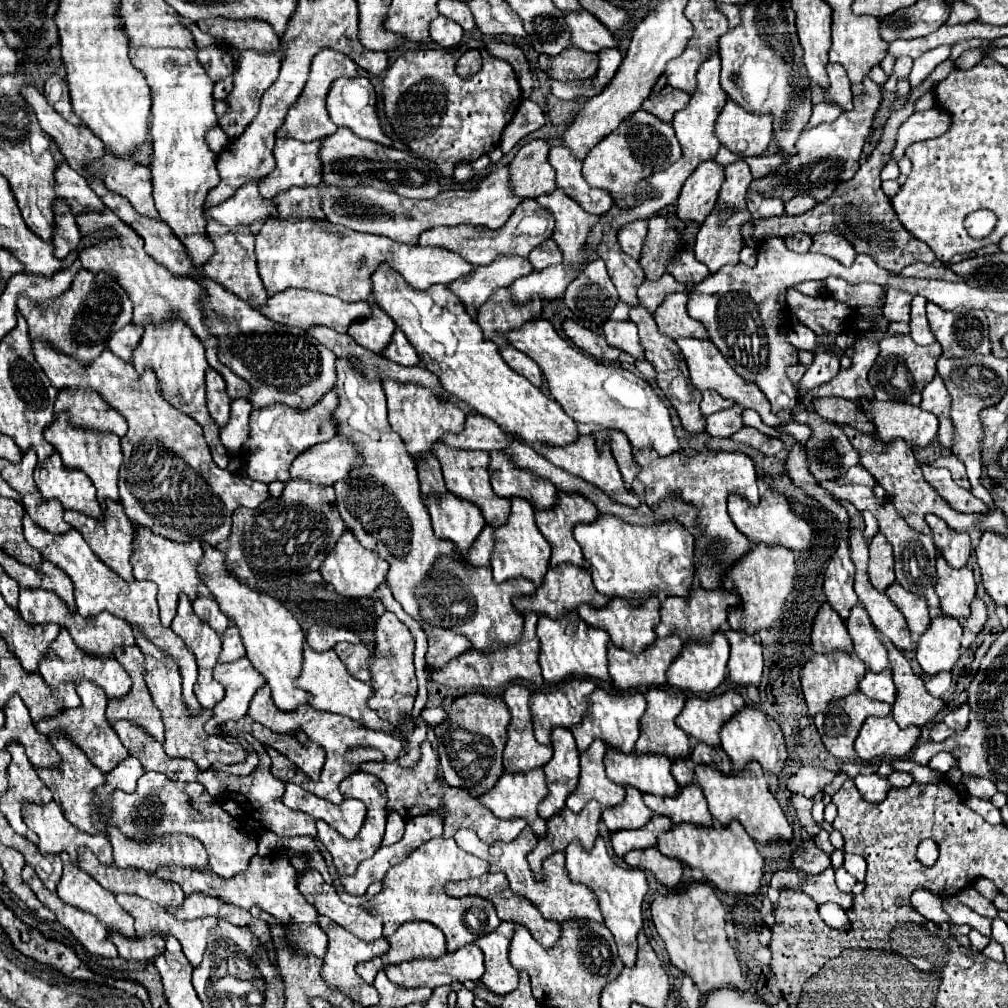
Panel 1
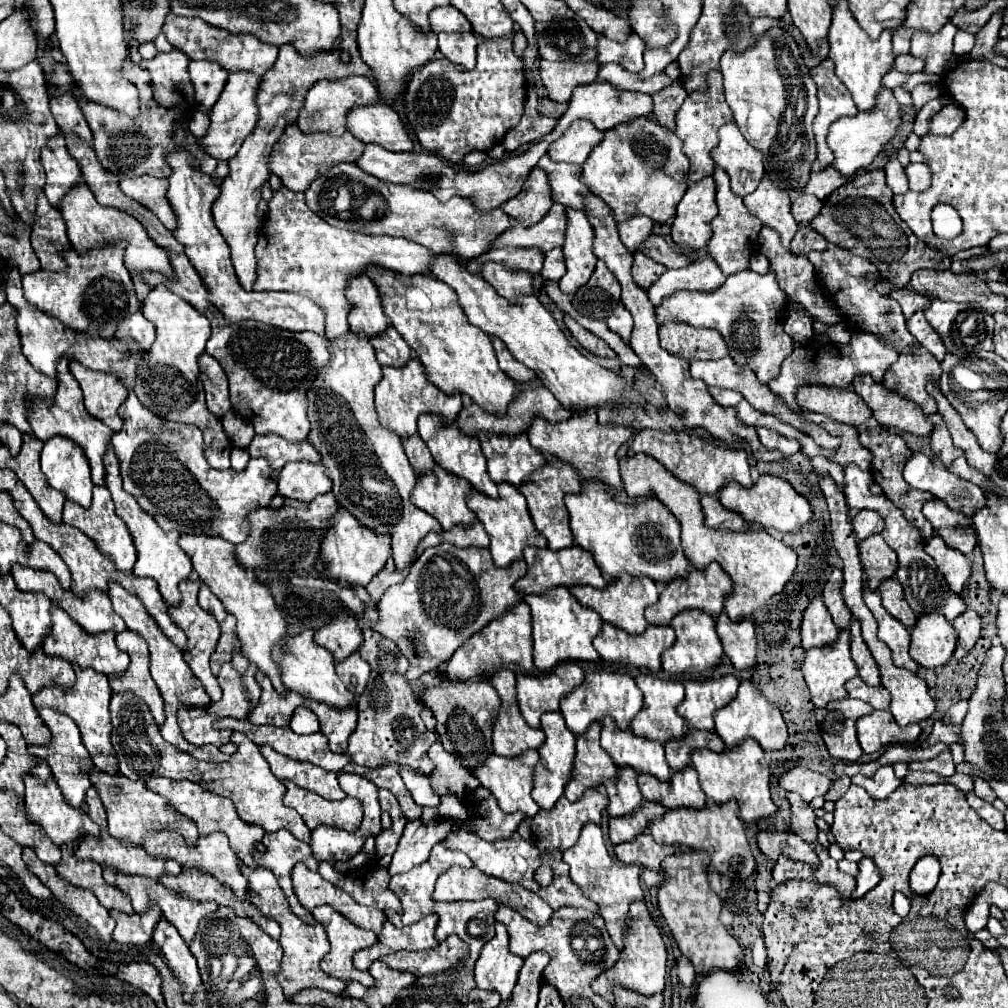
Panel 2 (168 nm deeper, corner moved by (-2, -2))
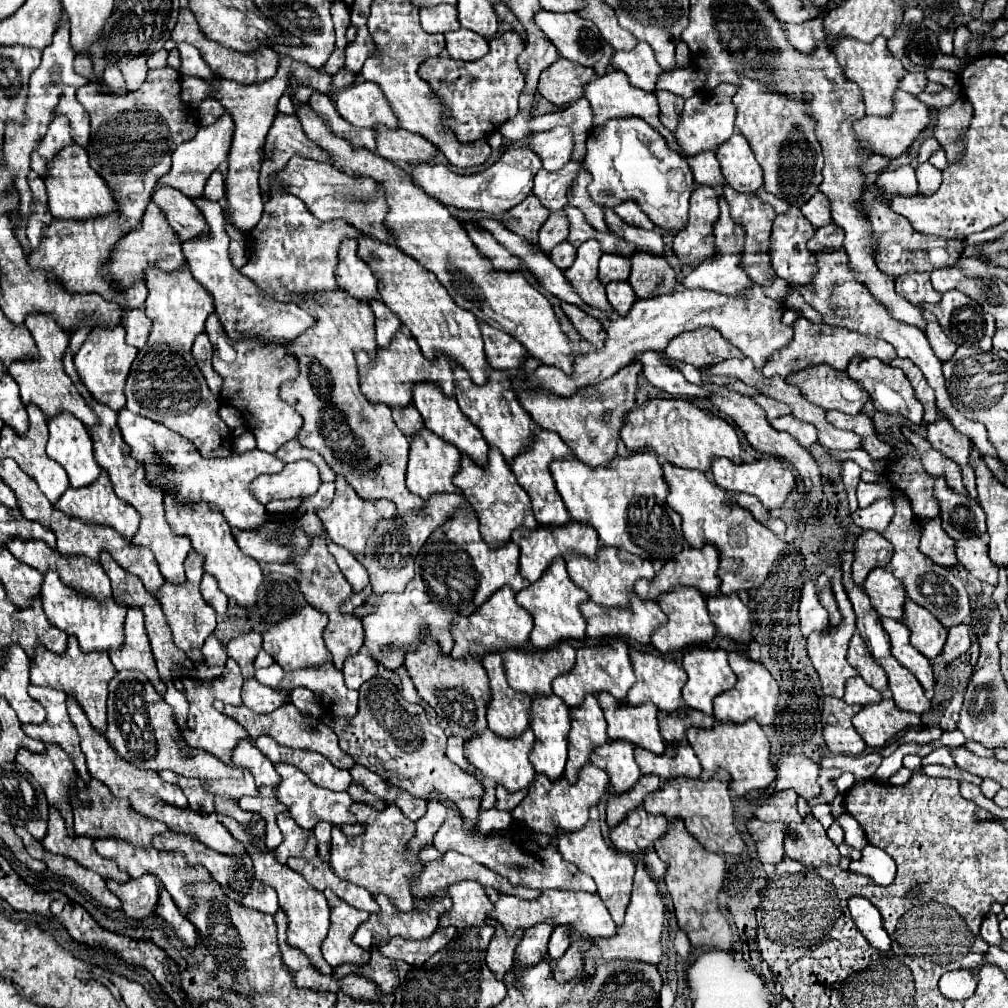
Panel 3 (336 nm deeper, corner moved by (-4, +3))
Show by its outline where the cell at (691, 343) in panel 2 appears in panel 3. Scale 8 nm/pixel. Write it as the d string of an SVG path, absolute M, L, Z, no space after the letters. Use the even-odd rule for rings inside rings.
M697 328L675 336L665 348L665 354L673 360L693 364L695 368L703 368L727 358L743 358L743 354L715 328Z

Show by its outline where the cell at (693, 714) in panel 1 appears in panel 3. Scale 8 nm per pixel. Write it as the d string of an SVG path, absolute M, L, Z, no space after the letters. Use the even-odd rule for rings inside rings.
M695 648L683 656L683 668L689 676L683 686L683 702L691 710L713 714L713 698L737 684L735 672L729 668L727 652Z

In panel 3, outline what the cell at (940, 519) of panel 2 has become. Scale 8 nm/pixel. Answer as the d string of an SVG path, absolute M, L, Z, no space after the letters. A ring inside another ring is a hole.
M945 478L935 480L933 496L939 502L941 508L941 520L943 530L953 538L971 538L971 536L983 536L985 534L985 512L977 504L977 500L969 496L955 494Z

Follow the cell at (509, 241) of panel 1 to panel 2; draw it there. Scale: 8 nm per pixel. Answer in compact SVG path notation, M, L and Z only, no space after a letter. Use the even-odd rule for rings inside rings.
M553 205L549 213L533 227L523 227L519 221L513 221L513 229L505 231L501 237L493 241L493 247L539 247L541 251L549 251L555 247L563 247L565 239L565 207Z

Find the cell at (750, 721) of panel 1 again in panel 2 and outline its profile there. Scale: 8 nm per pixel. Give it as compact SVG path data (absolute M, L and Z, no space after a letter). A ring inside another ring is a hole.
M747 679L739 683L739 691L735 699L727 707L715 711L715 731L721 735L721 739L725 741L725 747L729 749L737 747L747 737L753 737L755 741L759 741L759 745L765 751L783 749L787 741L787 725L781 715L781 709L775 703L767 701L767 697Z

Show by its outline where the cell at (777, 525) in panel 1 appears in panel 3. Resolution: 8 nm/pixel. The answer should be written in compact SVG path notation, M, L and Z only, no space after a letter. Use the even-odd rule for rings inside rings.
M717 458L711 466L711 472L713 472L713 478L717 482L719 488L723 490L731 490L731 492L745 492L745 494L753 494L761 500L761 504L773 512L773 510L779 510L787 496L795 490L795 476L791 470L783 468L781 460L779 458L761 458L753 464L733 464L731 460L727 458Z

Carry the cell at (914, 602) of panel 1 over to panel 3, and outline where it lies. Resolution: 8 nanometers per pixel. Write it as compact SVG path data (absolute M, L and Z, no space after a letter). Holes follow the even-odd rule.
M875 568L863 584L863 590L869 594L873 608L887 618L903 620L907 594L903 590L903 582L891 574L887 568Z

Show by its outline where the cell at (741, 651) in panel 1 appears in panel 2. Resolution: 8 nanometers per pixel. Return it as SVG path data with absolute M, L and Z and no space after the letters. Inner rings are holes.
M725 613L717 617L717 635L723 643L725 655L731 659L733 667L753 669L755 655L757 655L757 641L755 641L755 627L751 619L731 621Z

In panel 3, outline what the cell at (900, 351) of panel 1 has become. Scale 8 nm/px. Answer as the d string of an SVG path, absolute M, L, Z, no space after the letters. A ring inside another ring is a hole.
M895 358L895 360L891 362L891 366L901 368L901 370L905 372L905 376L909 378L909 382L911 382L917 398L921 400L921 404L923 404L923 408L925 408L923 420L925 420L927 424L929 424L929 422L935 422L935 418L937 418L935 394L933 394L929 382L923 378L923 374L919 374L919 368L915 368L915 364L913 364L911 360L907 360L907 358Z

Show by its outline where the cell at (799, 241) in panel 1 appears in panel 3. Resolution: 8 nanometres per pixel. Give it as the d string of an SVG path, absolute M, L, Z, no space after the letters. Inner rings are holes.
M827 224L823 228L817 228L813 238L807 242L807 248L811 252L827 252L827 250L837 250L843 246L843 230L835 224Z

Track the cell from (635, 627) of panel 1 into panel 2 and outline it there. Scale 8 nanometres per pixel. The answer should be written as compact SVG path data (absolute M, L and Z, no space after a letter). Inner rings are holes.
M621 575L617 583L607 583L605 591L593 591L593 587L573 587L571 595L575 595L581 605L595 609L603 621L613 623L615 627L625 629L627 633L643 633L647 627L647 619L643 615L645 607L659 599L657 585L653 579L633 579L633 575Z

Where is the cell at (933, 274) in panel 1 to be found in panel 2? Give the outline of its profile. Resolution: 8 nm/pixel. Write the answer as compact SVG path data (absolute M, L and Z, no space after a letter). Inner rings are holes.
M919 269L913 273L913 289L931 299L975 301L987 313L1005 313L1005 297L989 291L983 279L971 273Z

